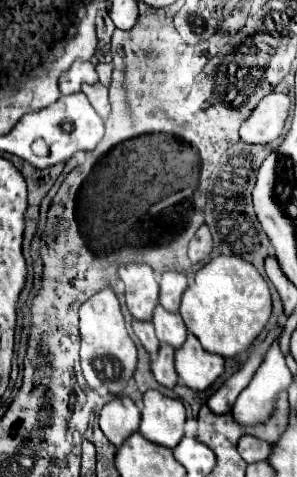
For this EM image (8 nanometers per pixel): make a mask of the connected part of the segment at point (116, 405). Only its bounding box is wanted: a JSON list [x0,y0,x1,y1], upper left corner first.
[100,397,140,447]

